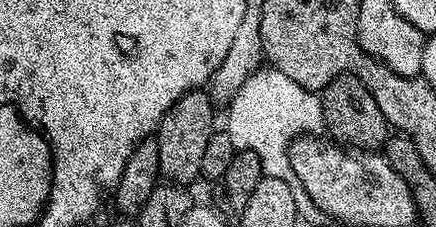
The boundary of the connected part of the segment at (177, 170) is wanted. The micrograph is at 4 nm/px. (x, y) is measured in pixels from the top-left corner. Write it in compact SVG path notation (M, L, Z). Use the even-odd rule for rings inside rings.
M205 89L189 90L158 122L156 137L160 152L160 174L163 179L174 184L191 184L199 181L201 165L204 159L204 148L215 132L214 106L206 95Z

